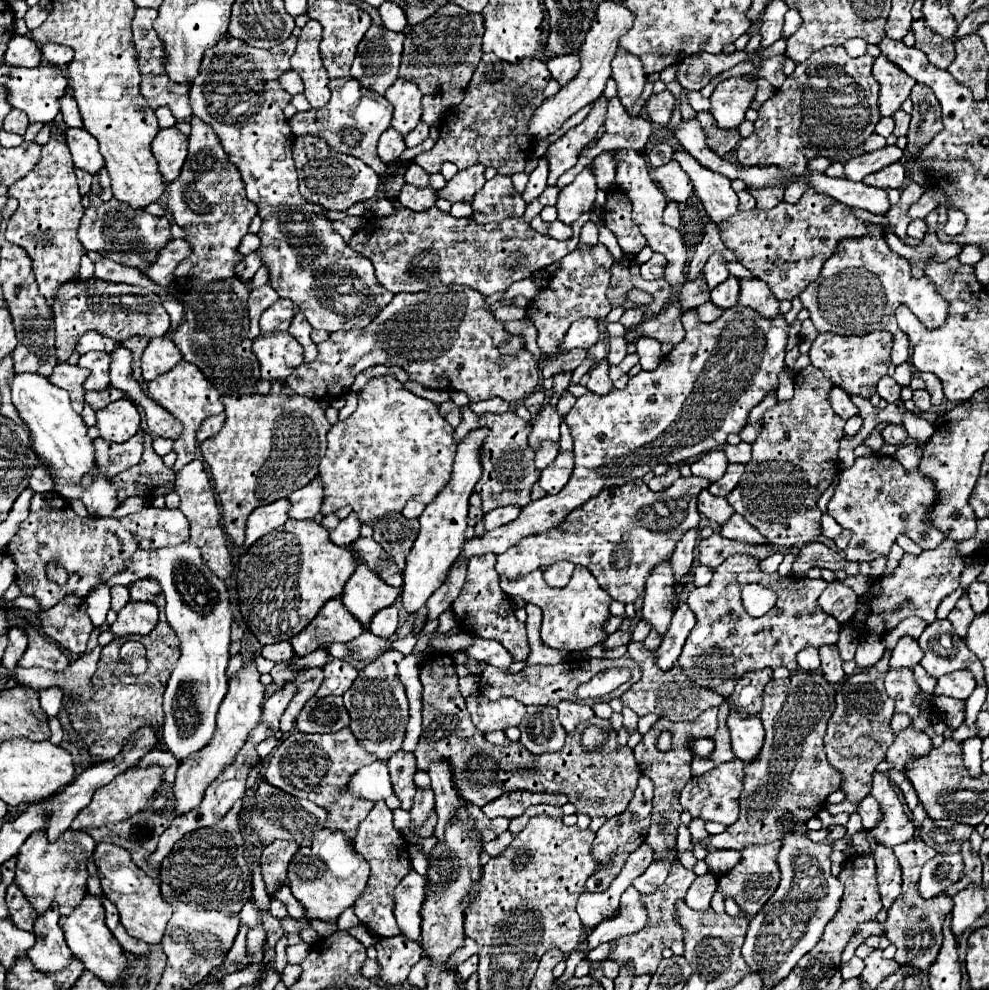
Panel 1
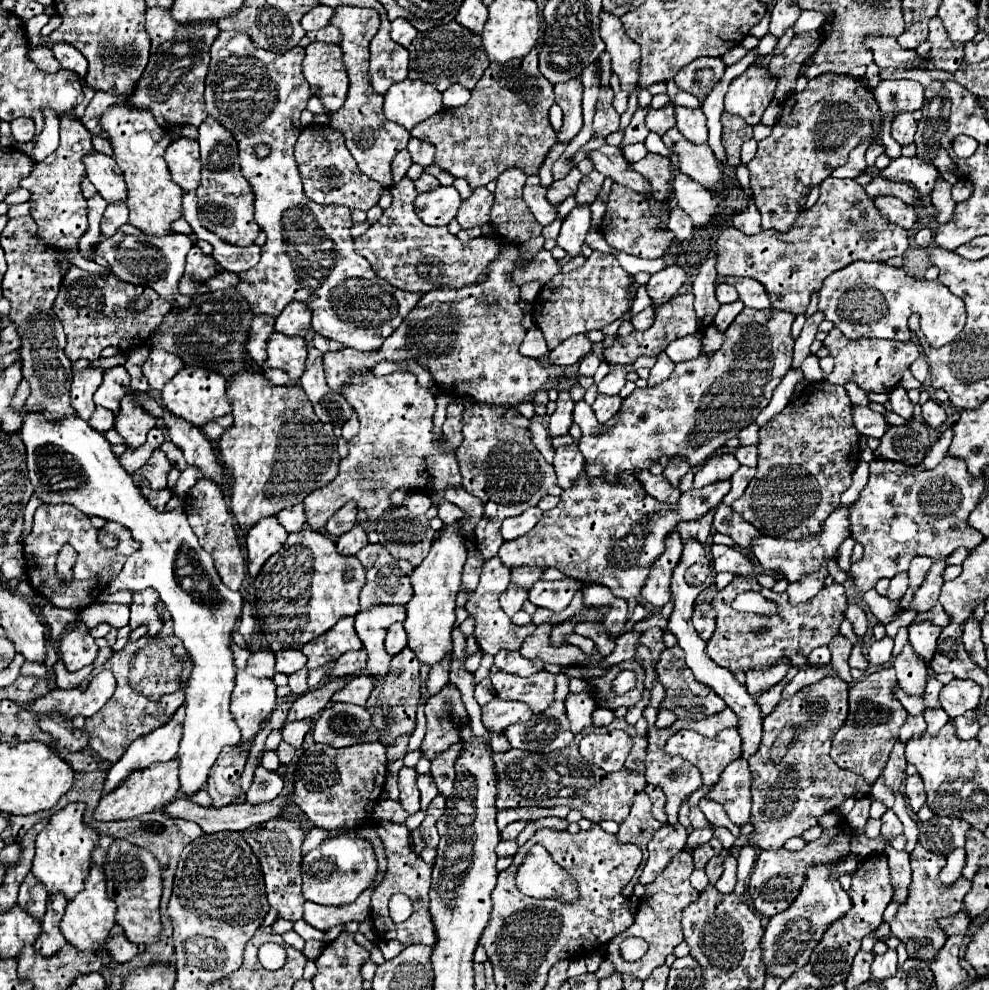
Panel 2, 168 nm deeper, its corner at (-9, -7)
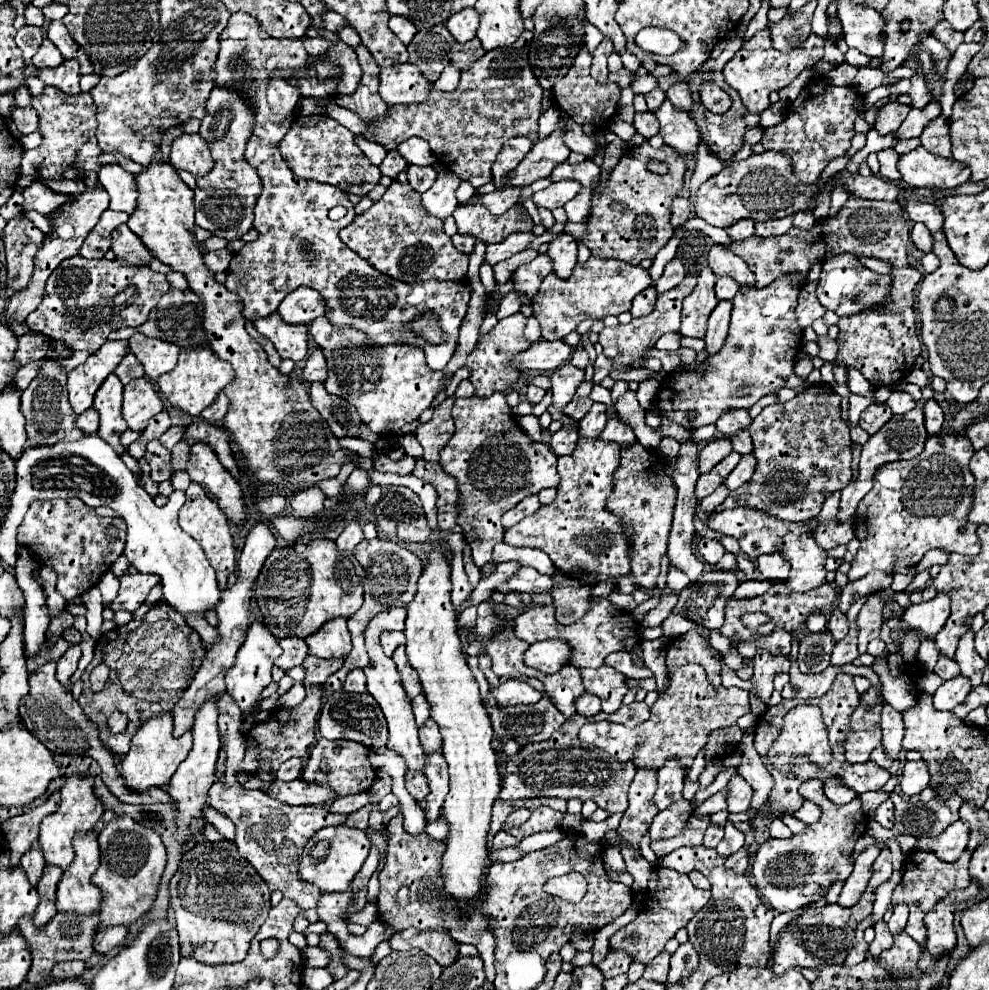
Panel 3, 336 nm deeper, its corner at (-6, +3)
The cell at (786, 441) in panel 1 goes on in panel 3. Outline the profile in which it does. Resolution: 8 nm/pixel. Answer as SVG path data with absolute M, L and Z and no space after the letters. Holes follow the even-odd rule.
M830 384L810 386L792 400L766 406L750 424L758 460L752 480L730 492L722 508L754 508L784 522L802 522L820 514L824 500L850 484L852 440L850 426L842 420L842 396Z

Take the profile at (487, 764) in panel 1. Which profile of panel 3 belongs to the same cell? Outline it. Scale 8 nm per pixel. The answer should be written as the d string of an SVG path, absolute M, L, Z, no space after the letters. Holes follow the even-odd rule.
M634 701L629 705L622 705L613 714L596 714L592 718L574 714L566 720L564 728L552 734L550 740L540 744L526 744L518 750L516 756L508 756L504 762L504 780L500 788L500 800L514 800L514 798L580 798L594 800L598 808L606 810L608 814L624 812L628 808L628 786L636 774L636 766L630 762L618 764L612 758L604 756L604 752L584 752L578 740L578 728L586 722L608 720L625 726L637 726L650 717L650 708L642 701Z

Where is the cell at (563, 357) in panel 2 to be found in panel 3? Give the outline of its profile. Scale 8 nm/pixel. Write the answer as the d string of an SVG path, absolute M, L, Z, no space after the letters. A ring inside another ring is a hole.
M564 340L534 342L528 350L516 356L516 368L524 370L556 370L572 356L574 346Z

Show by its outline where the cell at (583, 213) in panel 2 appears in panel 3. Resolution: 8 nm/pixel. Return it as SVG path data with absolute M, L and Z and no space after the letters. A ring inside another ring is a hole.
M560 232L552 242L548 242L548 256L554 260L554 272L560 278L568 278L576 266L578 242L572 234Z

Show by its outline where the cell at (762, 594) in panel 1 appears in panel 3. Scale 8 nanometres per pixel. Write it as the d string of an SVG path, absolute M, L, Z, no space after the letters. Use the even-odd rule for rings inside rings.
M734 508L734 510L714 510L708 520L706 520L708 528L734 536L740 542L740 550L748 556L748 558L758 558L760 554L768 554L768 552L780 552L790 564L792 570L786 584L788 588L792 588L794 592L808 592L812 588L818 588L820 584L826 582L826 552L814 542L814 538L808 534L808 530L804 528L804 524L792 524L792 522L780 522L772 516L766 516L764 512L752 510L752 508Z

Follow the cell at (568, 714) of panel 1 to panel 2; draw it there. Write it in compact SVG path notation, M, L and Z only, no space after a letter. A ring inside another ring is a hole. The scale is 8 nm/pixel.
M569 694L565 700L565 712L571 722L571 732L577 734L583 728L591 726L591 714L597 708L591 694Z

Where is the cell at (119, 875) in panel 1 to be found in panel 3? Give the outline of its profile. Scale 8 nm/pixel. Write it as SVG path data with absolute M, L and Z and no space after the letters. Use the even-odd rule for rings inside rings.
M114 816L98 834L98 842L102 856L100 866L92 876L92 882L102 890L98 930L114 924L130 926L152 908L166 866L166 848L154 830L140 826L130 816Z

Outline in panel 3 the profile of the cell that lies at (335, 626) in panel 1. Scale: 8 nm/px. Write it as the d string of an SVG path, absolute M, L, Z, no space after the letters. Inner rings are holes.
M328 620L324 628L308 636L308 654L318 658L344 658L352 650L346 620Z

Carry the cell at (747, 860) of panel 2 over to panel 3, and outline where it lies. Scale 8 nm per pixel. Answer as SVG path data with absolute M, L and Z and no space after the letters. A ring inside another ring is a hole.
M754 726L748 728L742 736L742 754L744 760L738 766L738 774L744 776L744 780L752 786L753 796L750 803L750 819L749 823L753 825L755 819L755 809L760 808L768 799L768 794L772 790L772 776L766 768L766 764L762 762L762 758L758 756L758 752L752 746L754 740Z

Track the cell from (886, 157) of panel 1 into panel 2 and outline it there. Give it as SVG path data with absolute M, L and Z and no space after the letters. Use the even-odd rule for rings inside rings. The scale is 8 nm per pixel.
M901 156L897 160L891 160L891 164L885 170L881 170L879 176L891 178L895 182L907 182L913 188L917 188L919 194L927 196L927 194L931 194L935 182L939 178L939 172L931 162L925 162L917 156L913 156L913 158Z

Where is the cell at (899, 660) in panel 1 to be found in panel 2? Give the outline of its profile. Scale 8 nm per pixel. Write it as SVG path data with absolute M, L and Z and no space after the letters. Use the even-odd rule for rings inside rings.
M923 620L923 622L909 626L909 642L925 662L931 662L941 630L943 630L941 626L935 626L929 620Z

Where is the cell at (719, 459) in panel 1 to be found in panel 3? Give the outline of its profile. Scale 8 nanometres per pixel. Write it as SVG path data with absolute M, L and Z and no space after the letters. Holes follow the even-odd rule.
M716 438L716 440L710 440L702 450L700 450L700 456L698 456L698 470L700 474L712 470L720 460L724 460L728 454L732 452L732 444L728 438Z

